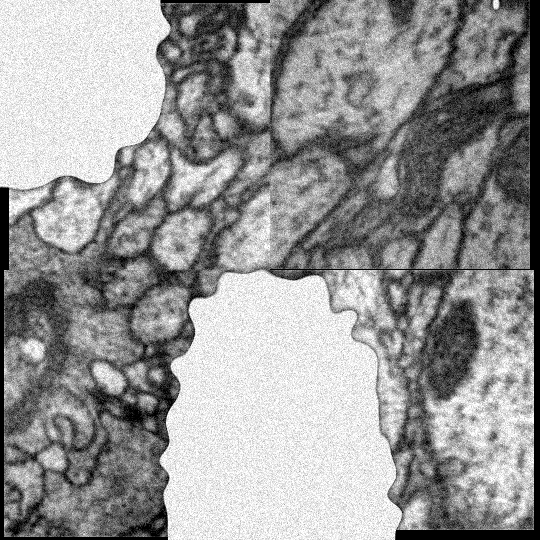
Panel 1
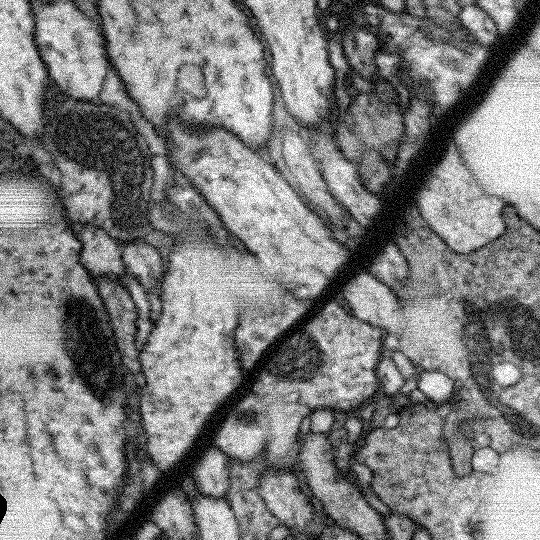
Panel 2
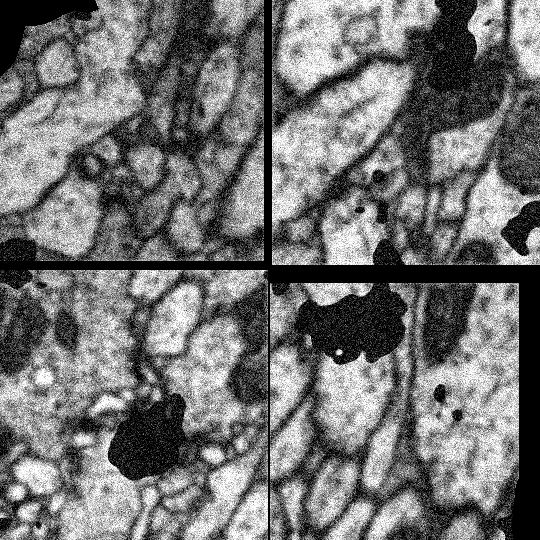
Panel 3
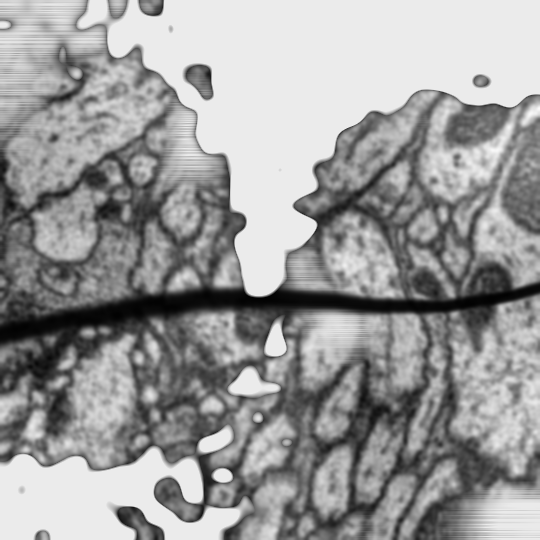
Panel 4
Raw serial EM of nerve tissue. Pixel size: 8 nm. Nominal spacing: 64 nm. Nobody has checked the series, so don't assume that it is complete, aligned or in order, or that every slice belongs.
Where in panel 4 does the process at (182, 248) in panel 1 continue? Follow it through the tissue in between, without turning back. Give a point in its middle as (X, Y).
(180, 211)

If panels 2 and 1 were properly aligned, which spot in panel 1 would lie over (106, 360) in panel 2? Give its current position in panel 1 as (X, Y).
(440, 350)

